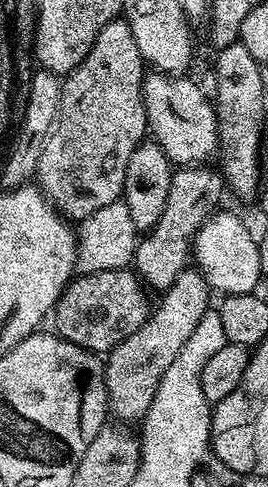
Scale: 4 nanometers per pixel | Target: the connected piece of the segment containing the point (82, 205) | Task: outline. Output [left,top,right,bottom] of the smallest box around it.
[36,20,148,220]

